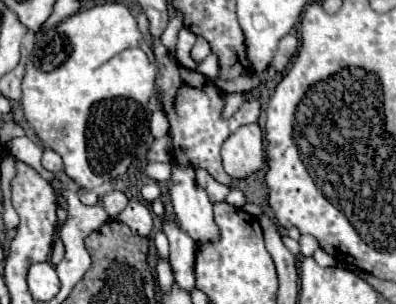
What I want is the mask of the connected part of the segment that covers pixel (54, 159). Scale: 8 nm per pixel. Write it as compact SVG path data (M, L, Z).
M49 147L43 149L43 159L41 159L41 163L43 163L45 169L49 169L49 171L53 171L53 173L61 173L61 171L63 171L63 159L61 159L53 149L49 149Z

